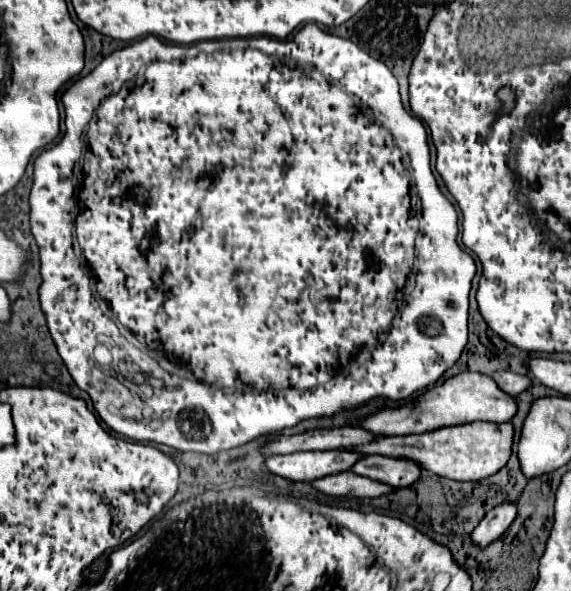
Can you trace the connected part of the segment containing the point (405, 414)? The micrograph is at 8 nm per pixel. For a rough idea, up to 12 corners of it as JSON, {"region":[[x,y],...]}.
{"region":[[458,373],[416,403],[356,423],[376,435],[502,423],[516,399],[492,377]]}

